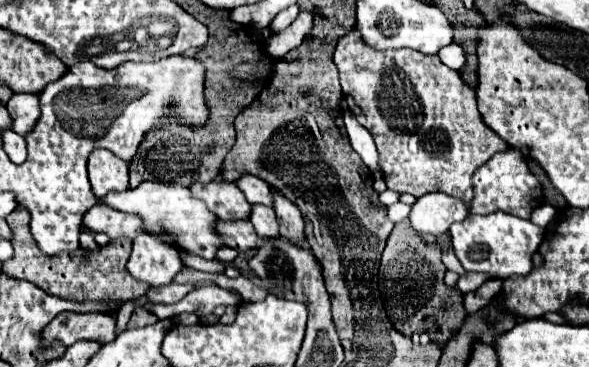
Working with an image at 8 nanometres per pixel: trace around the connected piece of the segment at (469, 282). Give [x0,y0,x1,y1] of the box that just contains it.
[458,272,493,294]

